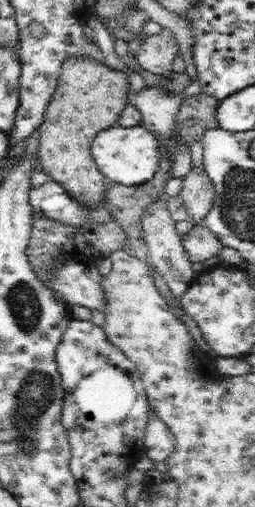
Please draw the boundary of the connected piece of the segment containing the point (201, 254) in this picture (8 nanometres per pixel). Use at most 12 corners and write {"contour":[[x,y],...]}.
{"contour":[[194,225],[182,243],[191,264],[209,265],[224,246],[211,229]]}

